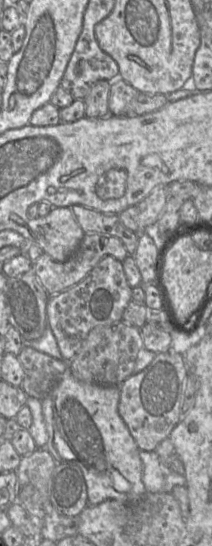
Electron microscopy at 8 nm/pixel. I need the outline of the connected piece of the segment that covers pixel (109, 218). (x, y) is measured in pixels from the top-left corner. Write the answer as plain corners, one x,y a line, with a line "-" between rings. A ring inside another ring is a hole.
81,205
70,206
77,222
88,233
106,234
119,238
124,244
128,255
137,249
139,234
127,229
118,215
104,214

